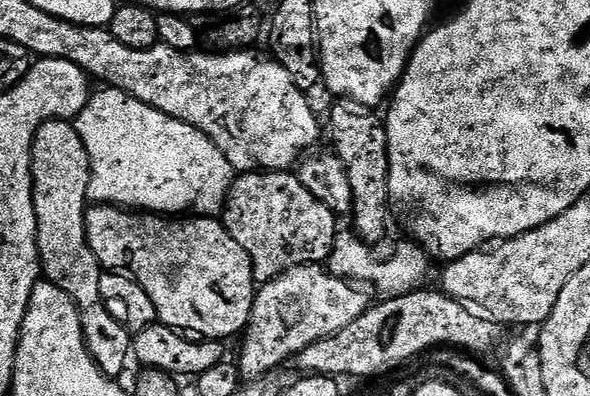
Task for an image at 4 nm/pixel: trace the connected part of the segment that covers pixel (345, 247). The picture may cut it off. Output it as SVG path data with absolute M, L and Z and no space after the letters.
M349 230L338 231L332 253L327 261L327 270L340 280L350 283L375 285L379 296L384 299L403 297L416 291L429 272L431 258L426 250L416 241L406 240L399 243L389 255L377 252L374 245L362 239L357 233Z

